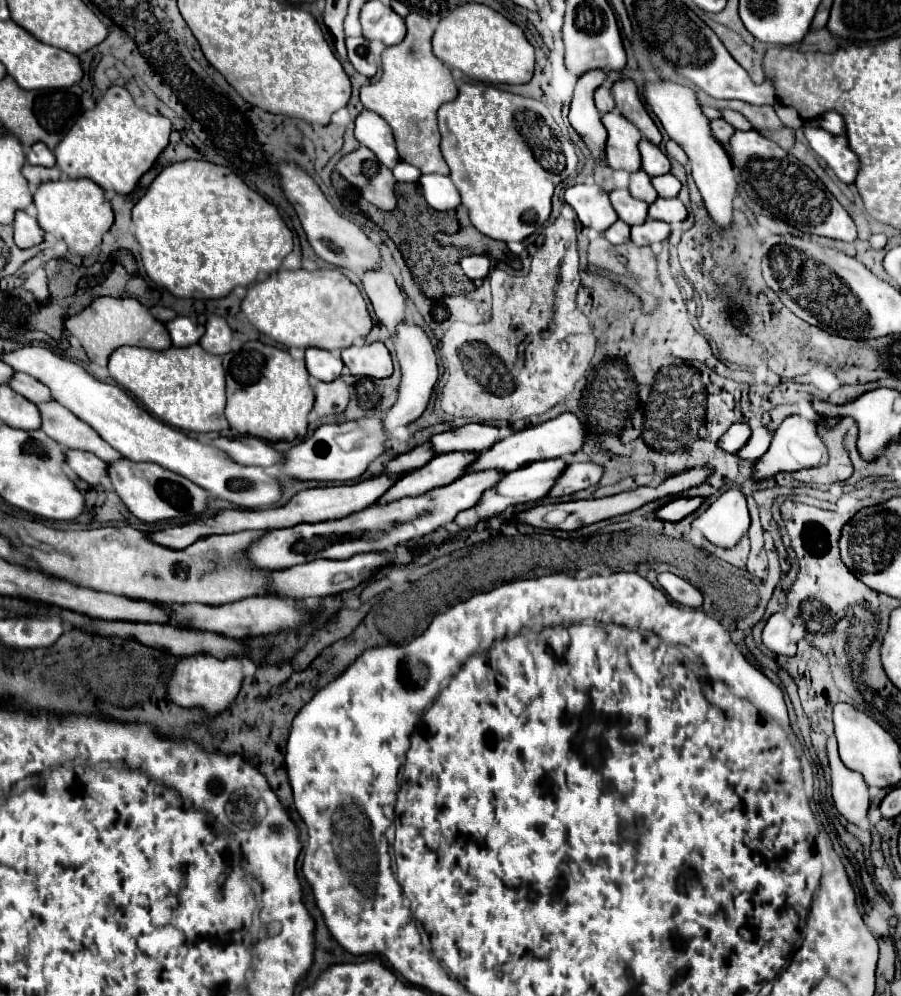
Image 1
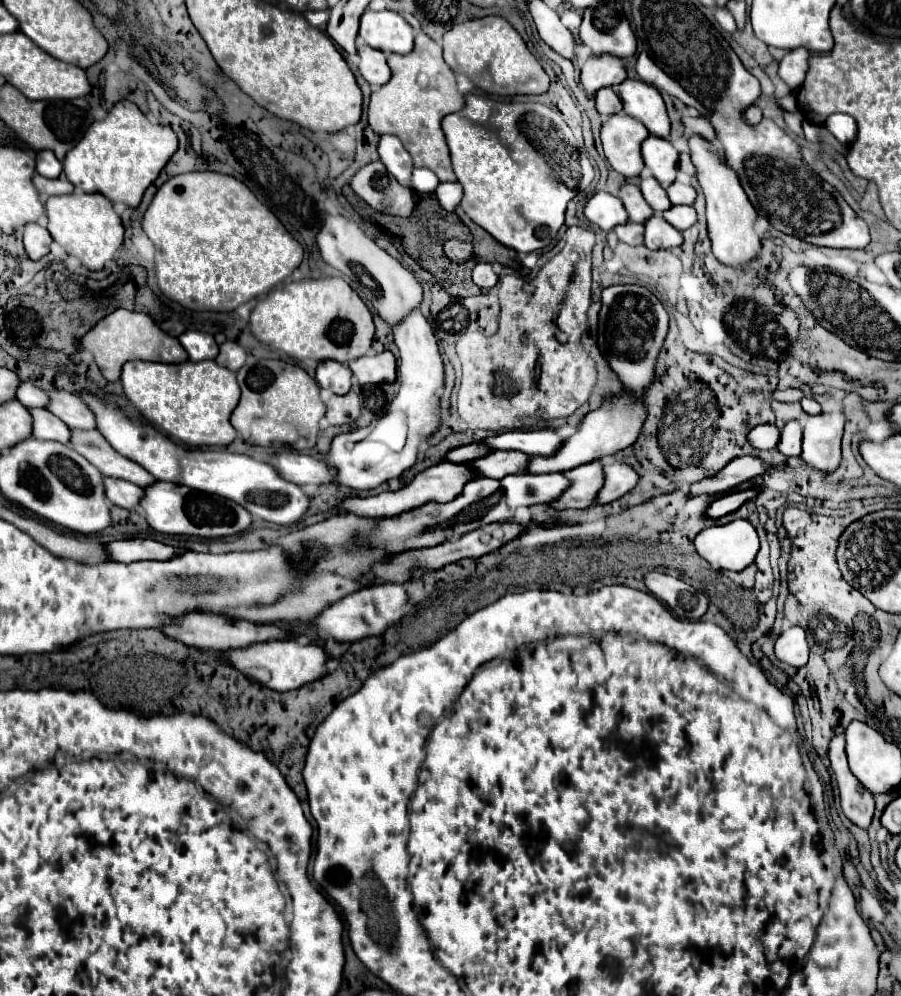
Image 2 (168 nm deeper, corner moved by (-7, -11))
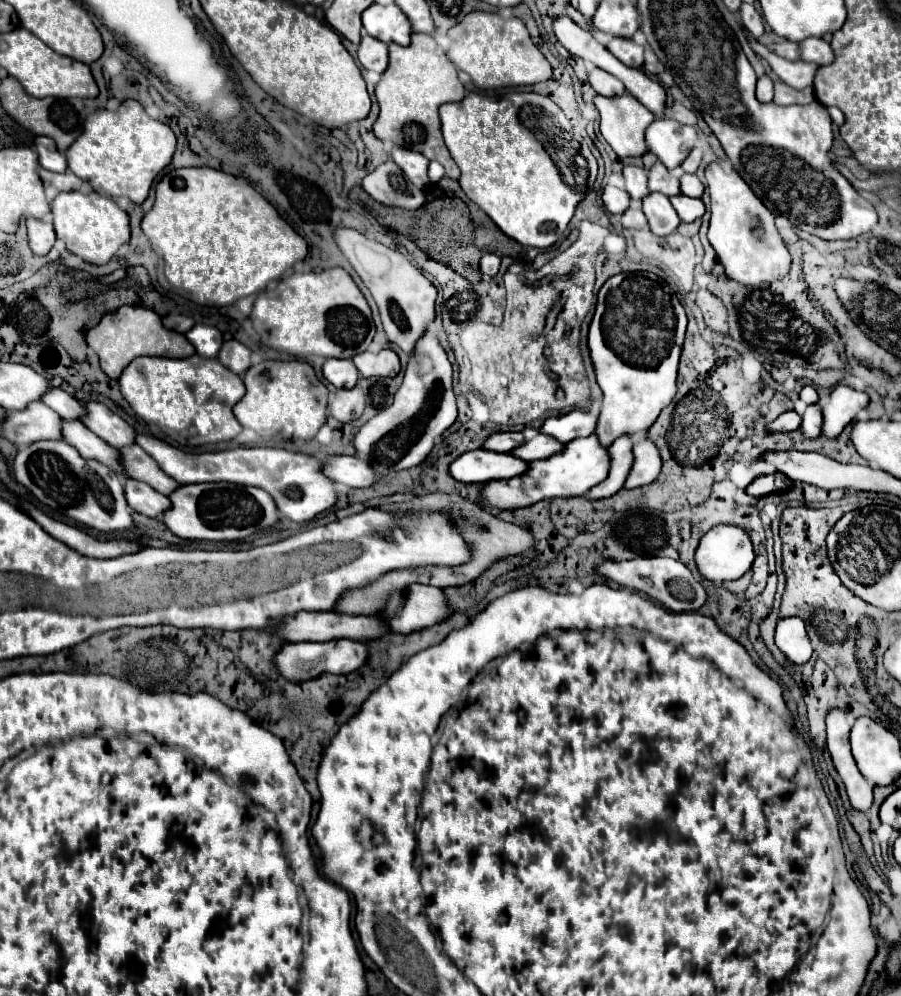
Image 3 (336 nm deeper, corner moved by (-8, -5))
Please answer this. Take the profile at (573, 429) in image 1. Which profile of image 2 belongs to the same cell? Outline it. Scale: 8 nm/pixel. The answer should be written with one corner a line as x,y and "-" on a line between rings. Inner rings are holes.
608,286
602,290
602,310
598,322
598,348
606,358
608,366
622,384
620,396
604,398
604,404
590,412
584,422
578,426
576,434
570,436
564,446
550,458
532,458
528,472
566,472
576,466
588,464
592,460
616,454
632,446
642,430
642,424
648,416
644,404
644,392
654,382
656,358
664,346
668,334
670,316
664,304
644,286

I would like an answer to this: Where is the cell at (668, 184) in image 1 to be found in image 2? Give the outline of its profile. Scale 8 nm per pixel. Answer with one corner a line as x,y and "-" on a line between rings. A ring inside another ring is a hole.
672,182
666,188
666,192
668,192
672,204
694,204
694,200
696,200
696,190
690,184

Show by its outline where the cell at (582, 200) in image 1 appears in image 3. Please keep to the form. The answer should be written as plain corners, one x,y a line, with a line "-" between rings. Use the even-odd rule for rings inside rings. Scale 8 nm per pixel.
607,184
605,190
603,190
601,200
603,200
603,206
605,206
605,210
609,214
623,214
629,208
629,200
631,198
629,198
629,194
625,190

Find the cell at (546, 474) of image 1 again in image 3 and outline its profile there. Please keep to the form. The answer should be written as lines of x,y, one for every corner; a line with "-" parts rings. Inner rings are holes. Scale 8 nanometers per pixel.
621,436
617,438
609,448
609,474
603,482
599,482
597,486
593,486
585,496
587,500
601,500
601,498
609,498
615,492
621,490
627,472
633,464
633,454
631,454
631,438
629,436

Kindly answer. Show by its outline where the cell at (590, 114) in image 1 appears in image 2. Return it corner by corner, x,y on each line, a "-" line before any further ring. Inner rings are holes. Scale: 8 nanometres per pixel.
612,54
590,56
582,66
582,88
590,96
594,96
598,88
614,86
624,80
626,80
626,68
618,56

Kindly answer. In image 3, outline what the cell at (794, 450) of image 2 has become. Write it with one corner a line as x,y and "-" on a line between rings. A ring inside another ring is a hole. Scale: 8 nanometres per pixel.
819,404
807,406
799,430
801,430
803,438
807,438
807,440
815,440
821,434
821,406

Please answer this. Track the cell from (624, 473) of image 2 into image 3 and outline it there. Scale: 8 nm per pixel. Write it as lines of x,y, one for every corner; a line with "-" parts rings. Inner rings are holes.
645,436
645,440
635,442
633,446
633,466
627,474
623,488
639,488
651,484
661,472
661,458
657,446

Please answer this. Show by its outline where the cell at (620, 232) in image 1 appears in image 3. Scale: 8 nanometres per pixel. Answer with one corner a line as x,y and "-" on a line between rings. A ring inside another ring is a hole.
629,208
621,214
621,224
623,228
647,228
647,218
641,210

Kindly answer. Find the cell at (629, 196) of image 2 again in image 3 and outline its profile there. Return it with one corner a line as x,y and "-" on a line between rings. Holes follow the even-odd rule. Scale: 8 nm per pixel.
625,166
623,176
625,176
625,190
629,192
629,196
633,200
643,200
645,194
649,194
649,190
647,190
647,172
643,168

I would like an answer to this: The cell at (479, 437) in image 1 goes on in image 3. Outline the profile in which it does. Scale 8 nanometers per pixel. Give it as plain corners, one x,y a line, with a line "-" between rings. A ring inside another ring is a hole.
571,410
563,416
547,418
541,424
539,432
557,438
561,444
567,444
573,438
591,436
595,430
595,424
597,424
597,416
591,416
591,414
581,412
581,410

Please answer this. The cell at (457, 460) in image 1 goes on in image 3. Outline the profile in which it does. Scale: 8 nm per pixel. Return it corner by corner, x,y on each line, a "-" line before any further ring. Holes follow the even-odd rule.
535,436
533,440
529,442
523,442
521,446
517,446
517,450
511,450
509,454
517,456
517,458
523,458
523,462
533,462
533,460
543,460
543,458
549,458
557,452
563,450
563,444
557,442
555,438
551,436

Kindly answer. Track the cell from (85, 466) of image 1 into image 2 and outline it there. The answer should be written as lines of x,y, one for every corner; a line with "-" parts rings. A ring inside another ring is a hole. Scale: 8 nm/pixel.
104,478
106,484
106,496
112,504
126,508
126,510
134,510
140,500
144,498
144,490
132,482
124,482
124,480
112,480
112,478

